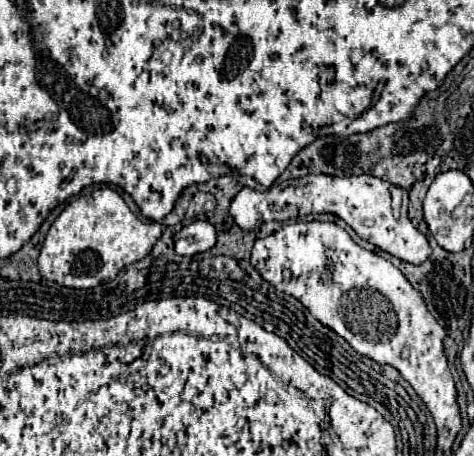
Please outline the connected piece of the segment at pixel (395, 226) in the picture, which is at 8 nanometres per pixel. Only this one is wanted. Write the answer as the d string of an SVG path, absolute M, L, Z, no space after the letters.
M307 174L297 180L285 180L273 184L265 192L255 192L251 188L243 188L231 202L229 214L241 230L255 230L263 222L275 220L291 220L307 214L335 214L345 220L363 240L375 244L377 248L389 252L391 256L409 262L423 264L431 256L431 246L427 238L411 224L407 218L407 208L403 206L401 216L395 218L389 182L373 178L373 176L349 176L337 178L327 174Z

